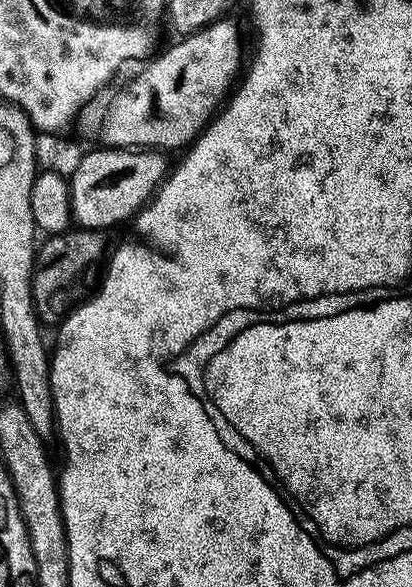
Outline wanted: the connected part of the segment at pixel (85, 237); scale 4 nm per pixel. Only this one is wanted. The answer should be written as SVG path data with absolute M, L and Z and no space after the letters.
M68 228L63 233L52 233L47 242L40 244L35 250L35 266L31 272L31 300L35 303L35 311L40 322L58 322L64 316L65 308L59 302L59 296L98 259L104 256L108 248L102 232L97 229Z

